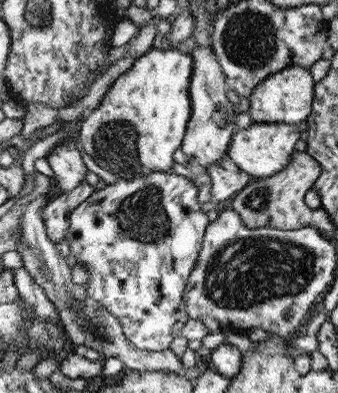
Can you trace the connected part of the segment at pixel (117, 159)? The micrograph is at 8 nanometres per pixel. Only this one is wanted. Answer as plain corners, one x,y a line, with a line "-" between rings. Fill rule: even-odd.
153,47
121,74
108,88
97,108
84,118
80,140
84,150
101,168
116,174
118,179
133,180
152,172
169,171
173,154
180,149
191,116
188,82
191,80
193,59
183,47

